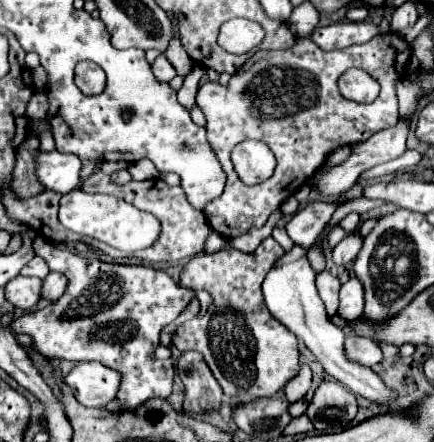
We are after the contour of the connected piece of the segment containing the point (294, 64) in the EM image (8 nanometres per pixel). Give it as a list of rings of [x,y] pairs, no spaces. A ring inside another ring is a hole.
[[[397,33],[377,35],[363,45],[327,53],[311,43],[311,37],[299,37],[291,49],[269,51],[255,61],[251,57],[227,85],[213,81],[203,83],[197,92],[196,104],[207,117],[207,141],[213,145],[227,175],[225,191],[203,209],[211,229],[225,239],[235,239],[245,235],[251,227],[263,227],[267,217],[291,197],[305,179],[311,179],[337,147],[365,141],[377,131],[393,127],[399,121],[395,83],[405,75],[409,55],[411,47]],[[349,67],[359,67],[379,81],[381,93],[373,103],[361,105],[347,101],[339,93],[335,75],[343,75]],[[245,139],[263,141],[277,159],[273,175],[259,185],[241,183],[233,171],[231,151]]]

